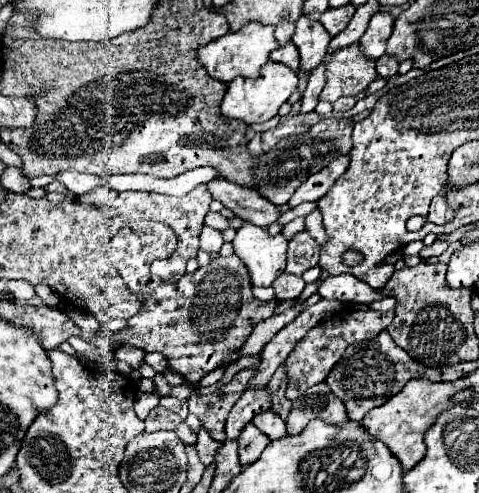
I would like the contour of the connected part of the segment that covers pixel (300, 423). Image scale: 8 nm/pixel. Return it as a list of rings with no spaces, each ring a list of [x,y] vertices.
[[[325,382],[311,386],[303,396],[293,402],[291,414],[287,418],[287,434],[299,434],[313,418],[319,418],[327,424],[347,422],[343,402],[335,398]]]

